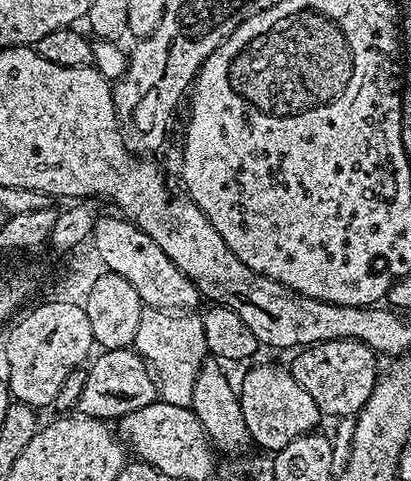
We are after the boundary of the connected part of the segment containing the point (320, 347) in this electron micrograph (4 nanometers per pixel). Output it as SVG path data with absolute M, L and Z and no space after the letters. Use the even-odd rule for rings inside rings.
M354 338L327 340L323 344L313 344L306 349L303 356L303 376L301 383L315 398L315 403L324 413L331 416L358 417L359 411L369 402L375 389L377 374L369 368L317 368L317 361L331 362L333 360L362 360L371 364L377 360L377 354L368 344Z

